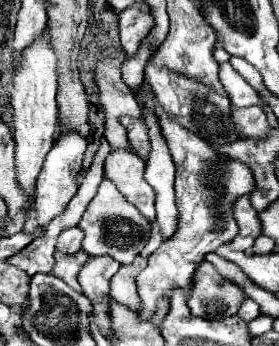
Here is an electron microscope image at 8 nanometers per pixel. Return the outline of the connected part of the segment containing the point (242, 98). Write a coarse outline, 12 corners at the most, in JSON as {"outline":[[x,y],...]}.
{"outline":[[232,66],[220,82],[232,106],[262,106],[258,92]]}

